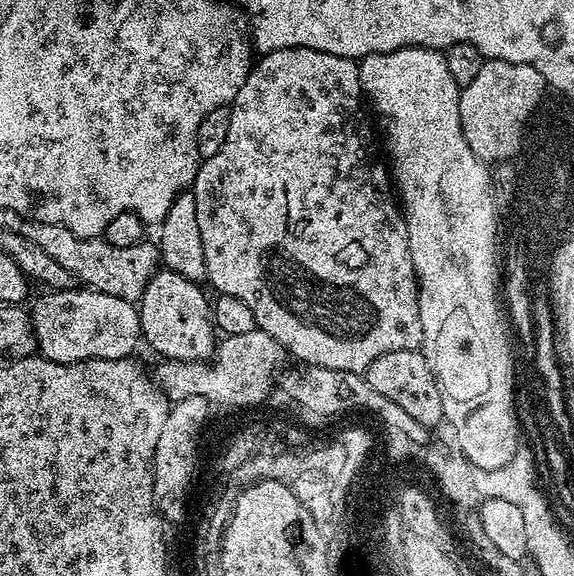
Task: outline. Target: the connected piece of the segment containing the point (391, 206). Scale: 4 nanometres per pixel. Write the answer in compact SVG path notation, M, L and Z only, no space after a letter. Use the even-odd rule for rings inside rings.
M301 46L260 54L255 59L251 72L246 76L246 84L238 88L238 96L230 103L232 112L230 133L226 135L222 148L214 152L214 156L201 161L200 168L196 172L196 180L190 187L190 190L208 192L212 198L216 198L216 204L222 202L222 208L218 210L222 218L214 218L212 222L210 218L198 218L198 229L202 232L202 252L206 258L207 285L212 285L217 295L234 296L242 300L242 304L247 304L250 312L254 312L258 329L278 340L278 344L282 344L291 357L292 354L296 357L297 363L334 368L355 374L367 371L368 366L374 364L378 356L386 356L386 352L420 350L424 345L422 320L418 308L420 292L416 285L416 269L410 256L408 229L404 223L401 207L394 197L394 182L390 177L389 167L381 155L381 159L376 155L376 138L372 135L374 122L366 109L364 97L365 92L360 83L360 67L351 58L334 56L330 52L318 52L314 48ZM236 186L240 198L238 202L244 202L246 208L254 196L254 214L246 212L244 216L234 216L238 212L230 210L234 208L236 202L234 200Z

